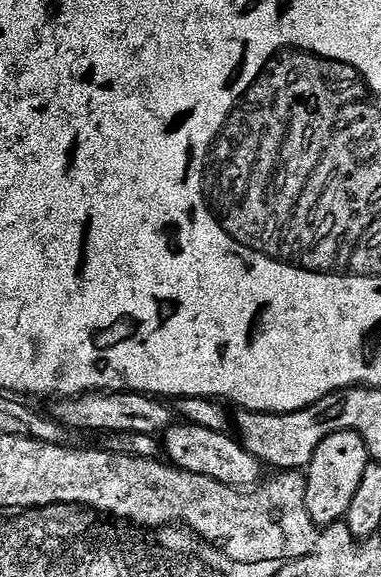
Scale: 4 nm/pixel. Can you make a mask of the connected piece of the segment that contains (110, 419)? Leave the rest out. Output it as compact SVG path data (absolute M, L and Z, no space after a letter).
M112 390L93 394L77 394L74 398L60 398L50 403L49 413L68 431L104 430L104 435L117 433L140 433L162 435L173 425L173 410L164 399L132 390Z

